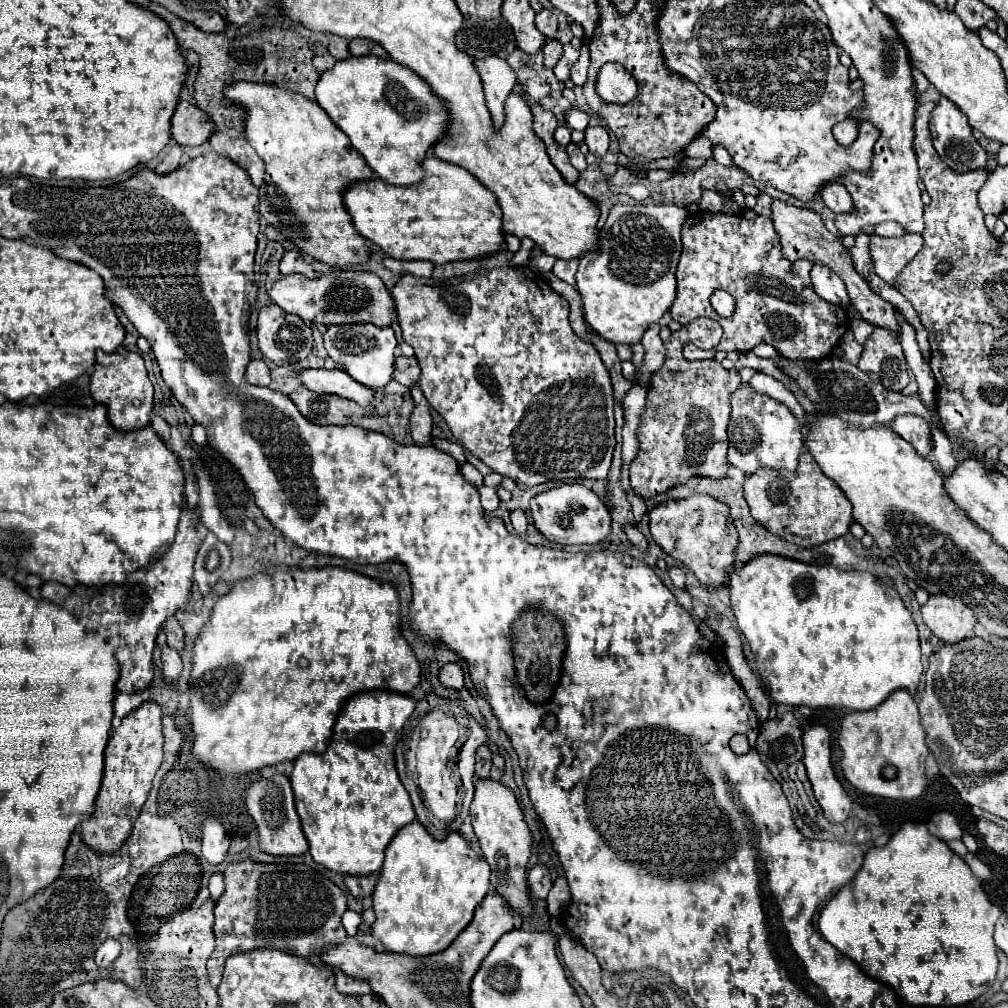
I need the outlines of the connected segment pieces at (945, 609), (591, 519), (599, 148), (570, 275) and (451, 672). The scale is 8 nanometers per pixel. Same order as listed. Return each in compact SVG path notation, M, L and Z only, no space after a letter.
M945 594L929 596L927 604L921 606L921 614L929 630L945 644L957 644L971 636L977 622L973 612L965 604Z
M565 484L531 498L531 514L535 528L551 542L561 546L597 544L611 532L611 510L603 500L581 484Z
M589 126L585 130L585 144L595 158L603 158L609 150L609 134L603 126Z
M573 258L573 260L557 260L555 266L553 266L553 274L555 274L557 278L565 280L567 284L575 286L577 266L579 266L579 258Z
M445 664L439 672L441 684L449 688L461 688L463 686L463 670L459 664Z

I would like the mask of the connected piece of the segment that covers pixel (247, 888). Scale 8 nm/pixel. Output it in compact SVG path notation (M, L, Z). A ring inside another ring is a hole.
M251 858L229 862L225 866L225 892L215 906L215 950L207 960L207 972L213 988L219 986L223 964L231 954L249 952L255 948L277 948L307 960L319 960L329 944L339 944L347 938L347 932L341 928L341 914L345 910L347 900L341 888L337 888L329 878L315 870L281 870L277 864L261 864Z

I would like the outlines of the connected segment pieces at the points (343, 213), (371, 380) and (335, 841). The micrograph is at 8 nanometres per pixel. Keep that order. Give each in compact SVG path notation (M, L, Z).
M235 82L227 84L223 96L239 106L245 112L245 138L255 148L255 152L265 162L265 180L259 190L259 212L261 216L275 226L283 238L291 240L301 252L321 260L329 266L347 268L357 262L365 262L369 256L369 246L365 238L353 228L351 218L343 206L341 190L355 182L373 176L373 170L367 166L365 158L349 144L349 138L325 116L325 110L319 108L315 100L299 96L289 88L273 84L253 84L253 82Z
M345 324L345 326L327 326L323 334L323 344L327 354L357 382L377 390L391 380L393 362L395 362L395 334L391 328L377 328L373 324Z
M367 690L351 696L337 716L333 738L323 754L301 754L295 760L289 776L297 814L303 824L305 838L309 842L309 854L327 870L341 874L371 874L383 866L383 852L395 832L415 820L415 810L407 790L403 788L395 768L395 746L403 736L403 726L417 700L391 692L391 690Z

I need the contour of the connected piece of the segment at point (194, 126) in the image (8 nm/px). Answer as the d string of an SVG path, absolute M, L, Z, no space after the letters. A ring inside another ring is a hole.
M179 100L175 114L171 118L171 134L173 138L185 146L199 146L203 144L213 132L213 122L205 116L203 110L193 106L187 100Z

